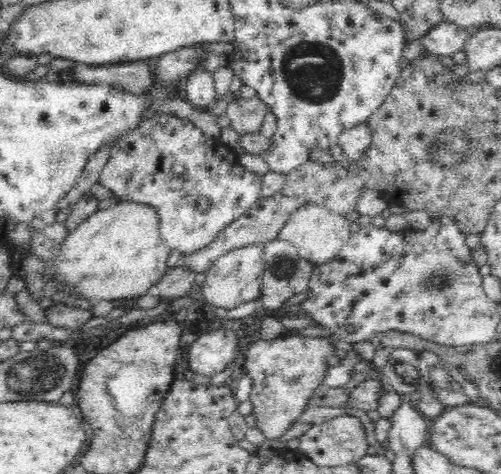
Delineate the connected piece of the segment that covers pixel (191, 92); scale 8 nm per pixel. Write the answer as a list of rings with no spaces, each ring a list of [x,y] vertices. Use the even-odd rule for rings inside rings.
[[[203,68],[194,71],[186,80],[187,102],[197,109],[208,110],[218,98],[215,93],[213,73]]]

